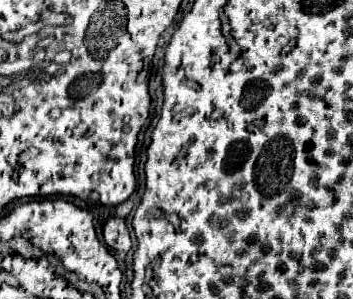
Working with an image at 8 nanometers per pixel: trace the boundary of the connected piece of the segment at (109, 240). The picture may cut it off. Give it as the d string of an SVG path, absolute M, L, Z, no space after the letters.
M113 217L105 223L103 227L103 239L105 243L113 249L113 251L123 251L127 253L131 249L131 237L129 237L129 229L125 225L123 219Z

